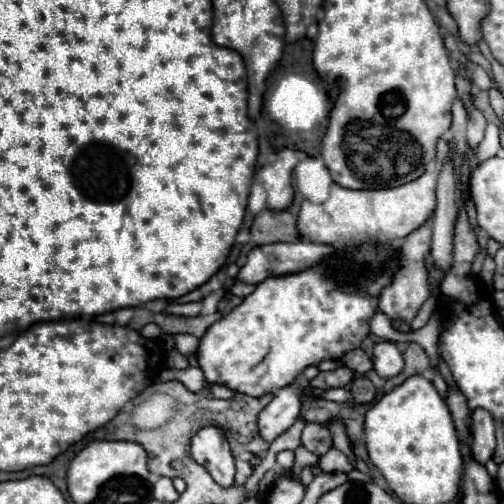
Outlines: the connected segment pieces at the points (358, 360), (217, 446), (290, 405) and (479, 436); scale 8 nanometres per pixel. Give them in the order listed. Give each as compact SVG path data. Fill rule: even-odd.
M357 348L347 353L341 361L346 367L354 369L354 373L360 375L366 374L372 369L372 361L370 361L370 357L364 353L361 348Z
M208 425L198 429L190 439L190 457L200 463L218 485L234 485L234 457L226 433L220 427Z
M304 383L302 387L284 387L260 411L258 433L264 441L274 441L296 421L296 417L300 415L300 409L302 409L300 395L306 389L310 389L310 383Z
M484 409L472 411L472 457L480 465L486 465L486 461L492 457L496 447L496 423L492 415Z

